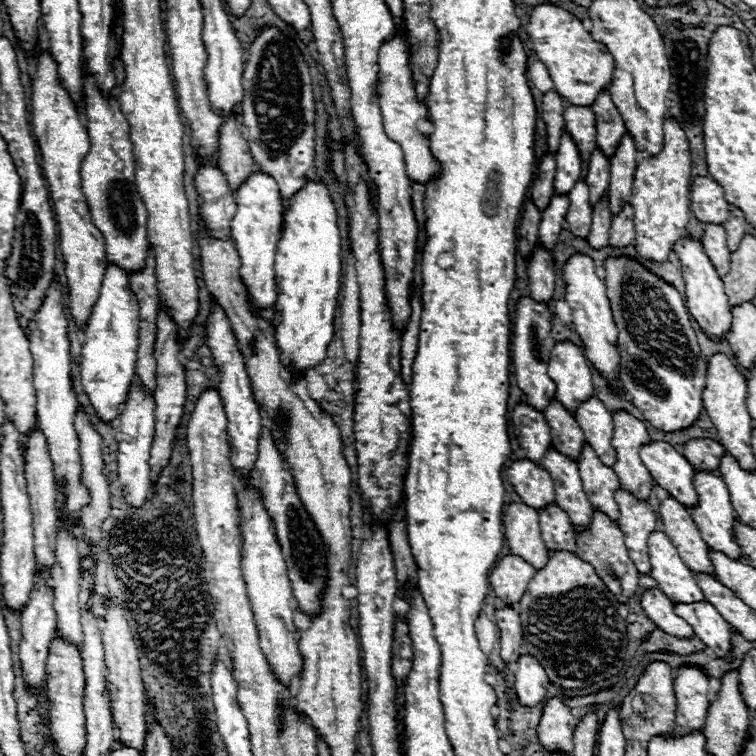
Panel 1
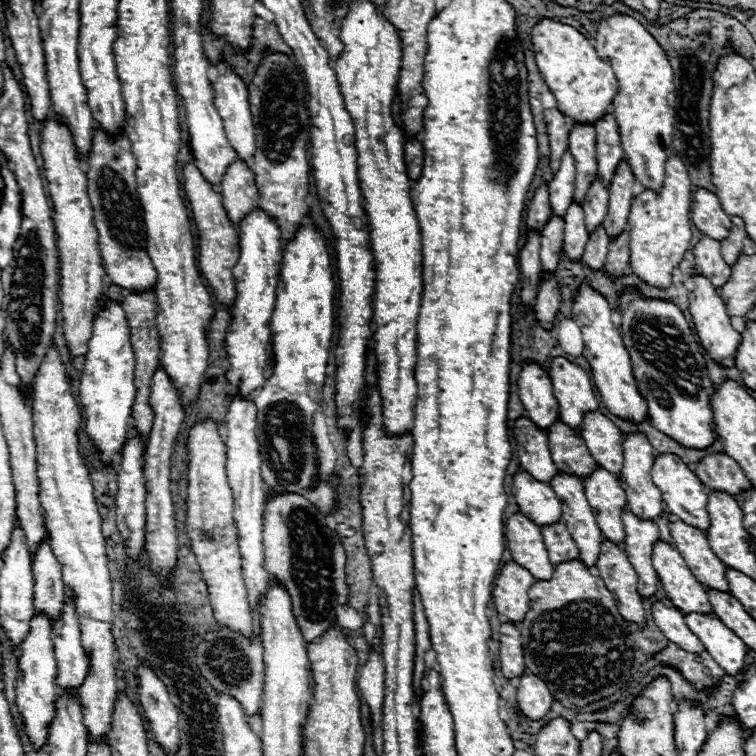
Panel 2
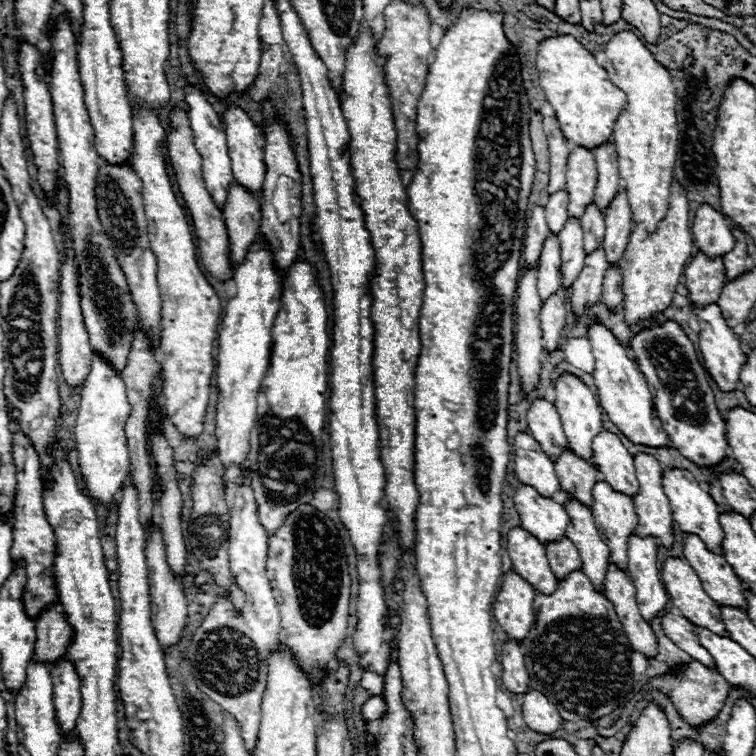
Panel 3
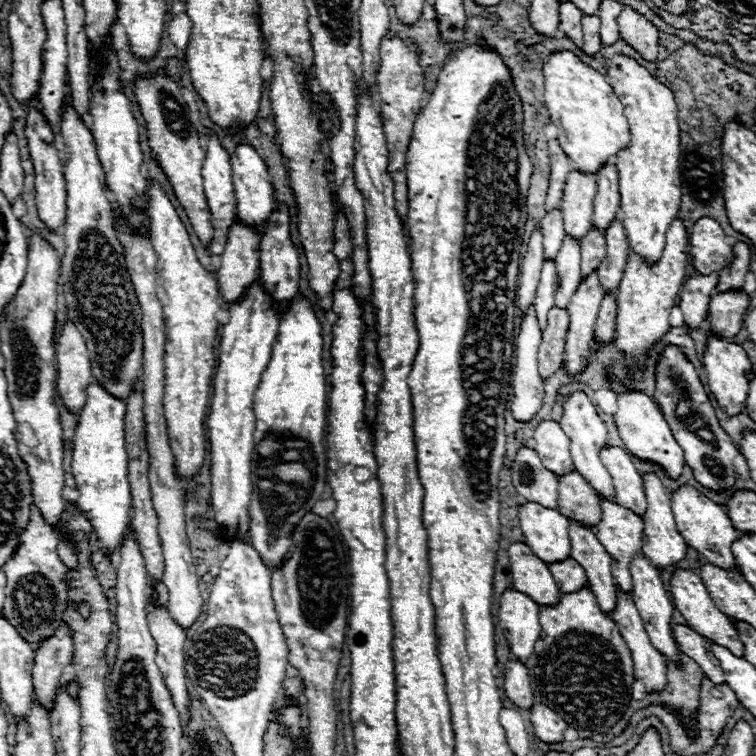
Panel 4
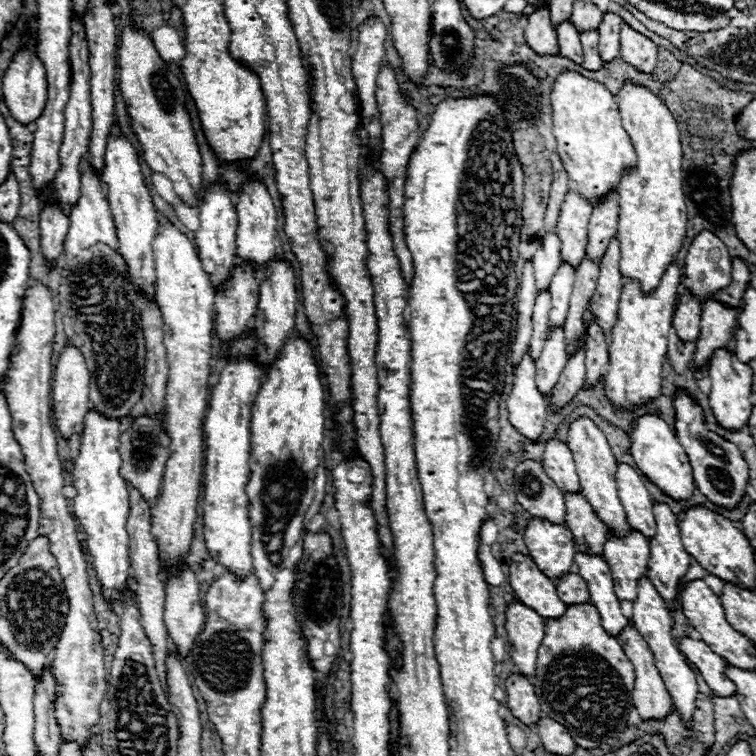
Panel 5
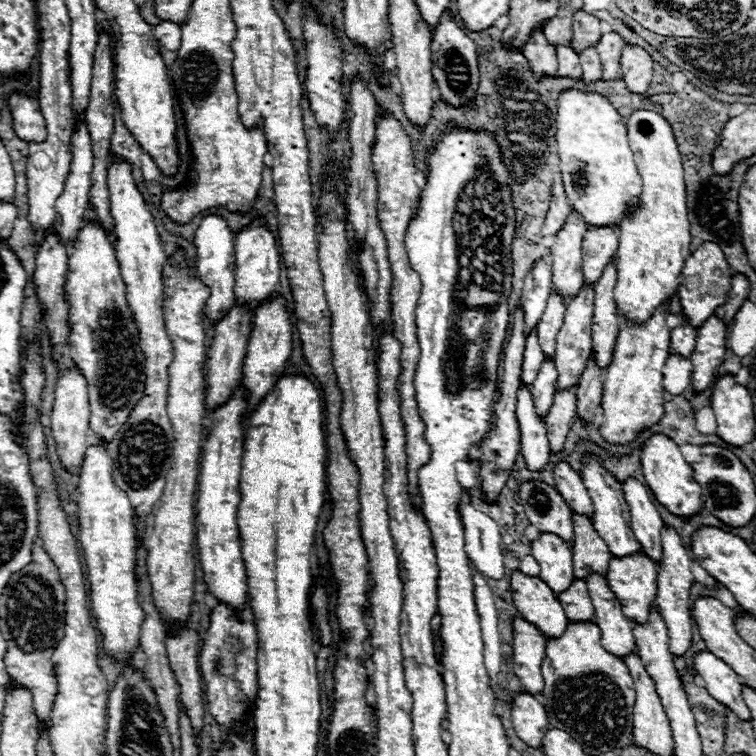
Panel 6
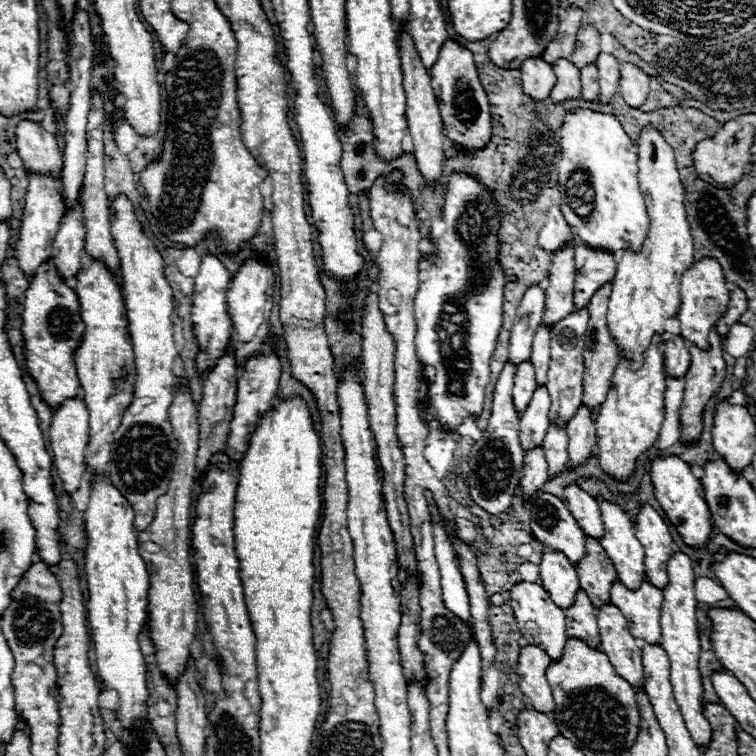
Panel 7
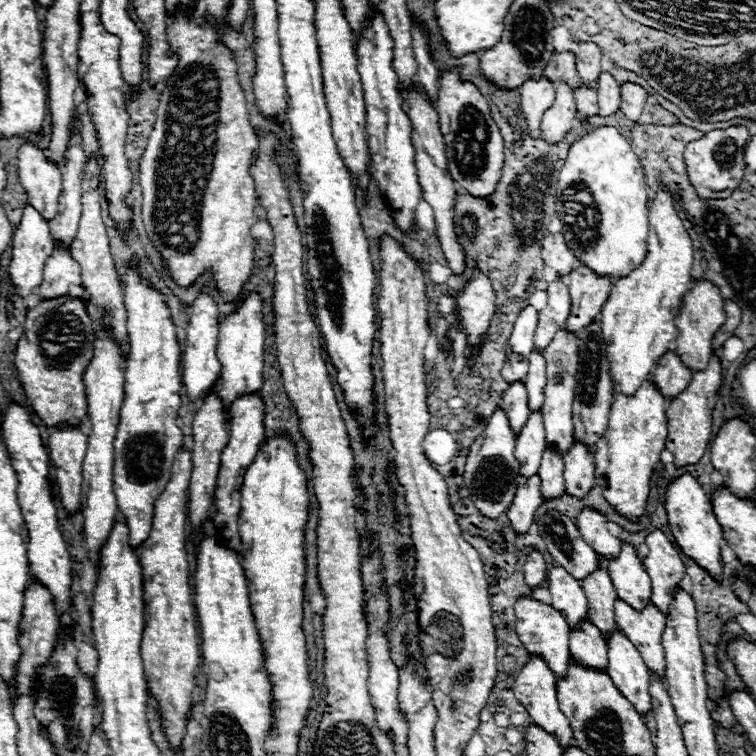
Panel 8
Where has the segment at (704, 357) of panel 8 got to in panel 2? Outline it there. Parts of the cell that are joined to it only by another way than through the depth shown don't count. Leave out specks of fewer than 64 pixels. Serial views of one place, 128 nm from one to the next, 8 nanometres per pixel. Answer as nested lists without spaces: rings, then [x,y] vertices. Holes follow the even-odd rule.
[[[706,188],[694,192],[692,222],[704,236],[710,236],[714,240],[724,240],[732,228],[730,216],[722,210],[718,194]]]

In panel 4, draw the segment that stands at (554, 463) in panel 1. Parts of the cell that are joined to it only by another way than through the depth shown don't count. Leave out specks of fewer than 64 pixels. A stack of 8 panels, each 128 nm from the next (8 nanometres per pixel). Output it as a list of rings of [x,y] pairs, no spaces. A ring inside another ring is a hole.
[[[570,520],[568,534],[572,540],[572,556],[586,570],[588,586],[592,588],[596,602],[604,612],[612,612],[616,606],[616,584],[610,570],[610,554],[590,526]]]

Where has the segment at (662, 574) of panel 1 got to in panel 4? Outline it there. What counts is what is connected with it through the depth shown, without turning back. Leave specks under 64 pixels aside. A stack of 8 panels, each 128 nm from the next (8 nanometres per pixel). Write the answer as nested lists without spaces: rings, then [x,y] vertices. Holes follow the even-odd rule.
[[[676,568],[672,572],[672,578],[670,578],[670,592],[672,592],[672,602],[674,602],[676,610],[680,610],[680,614],[686,618],[686,624],[690,628],[700,632],[700,636],[704,636],[704,638],[708,638],[708,640],[712,640],[712,642],[716,642],[720,646],[726,646],[736,656],[744,656],[744,646],[742,646],[742,642],[738,638],[738,632],[736,632],[732,620],[718,610],[718,606],[708,596],[702,578],[694,570]]]

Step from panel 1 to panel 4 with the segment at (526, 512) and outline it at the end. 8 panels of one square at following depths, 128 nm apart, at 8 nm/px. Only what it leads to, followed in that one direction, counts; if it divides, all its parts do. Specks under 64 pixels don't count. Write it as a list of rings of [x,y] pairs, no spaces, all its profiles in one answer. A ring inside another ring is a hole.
[[[514,542],[508,548],[512,584],[516,590],[528,594],[536,604],[554,606],[560,600],[560,590],[548,564],[542,562],[526,542]]]

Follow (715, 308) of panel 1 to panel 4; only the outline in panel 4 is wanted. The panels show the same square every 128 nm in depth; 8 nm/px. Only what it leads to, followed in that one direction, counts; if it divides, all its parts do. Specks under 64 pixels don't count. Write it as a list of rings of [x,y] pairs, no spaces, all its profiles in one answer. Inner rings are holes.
[[[708,334],[706,340],[706,350],[704,350],[704,368],[708,372],[708,388],[714,394],[716,402],[728,412],[728,414],[738,414],[746,402],[748,396],[748,378],[746,374],[752,372],[752,362],[748,360],[748,354],[744,352],[742,346],[726,342],[724,338],[716,334]]]

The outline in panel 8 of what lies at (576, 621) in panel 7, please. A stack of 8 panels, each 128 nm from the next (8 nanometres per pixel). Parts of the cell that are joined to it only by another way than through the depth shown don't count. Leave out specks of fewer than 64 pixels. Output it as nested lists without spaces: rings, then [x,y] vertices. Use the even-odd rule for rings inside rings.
[[[582,620],[576,628],[572,628],[570,654],[578,662],[584,662],[586,666],[592,666],[592,668],[606,670],[608,666],[606,642],[602,640],[600,630],[590,620]]]

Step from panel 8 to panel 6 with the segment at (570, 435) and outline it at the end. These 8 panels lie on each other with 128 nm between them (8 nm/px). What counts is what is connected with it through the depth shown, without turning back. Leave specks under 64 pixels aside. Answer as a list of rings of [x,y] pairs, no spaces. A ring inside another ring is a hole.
[[[584,282],[576,298],[572,298],[566,306],[564,324],[556,336],[556,368],[558,368],[558,382],[556,390],[574,386],[580,382],[580,374],[586,368],[586,360],[592,352],[592,300],[594,300],[594,284]]]

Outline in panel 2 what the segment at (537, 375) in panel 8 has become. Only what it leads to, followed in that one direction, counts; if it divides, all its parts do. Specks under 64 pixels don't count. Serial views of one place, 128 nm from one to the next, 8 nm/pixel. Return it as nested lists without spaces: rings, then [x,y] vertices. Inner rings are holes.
[[[572,202],[564,216],[564,252],[572,260],[578,260],[582,258],[586,242],[588,242],[588,230],[584,222],[584,210],[580,204]]]

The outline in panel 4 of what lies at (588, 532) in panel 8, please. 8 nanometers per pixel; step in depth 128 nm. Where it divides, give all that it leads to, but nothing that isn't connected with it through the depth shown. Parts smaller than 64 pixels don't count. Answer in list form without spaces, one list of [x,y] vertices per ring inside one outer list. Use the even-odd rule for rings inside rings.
[[[542,420],[534,428],[534,440],[536,440],[534,450],[540,454],[540,460],[544,462],[544,466],[548,466],[554,474],[562,476],[574,468],[568,436],[562,432],[558,422]]]

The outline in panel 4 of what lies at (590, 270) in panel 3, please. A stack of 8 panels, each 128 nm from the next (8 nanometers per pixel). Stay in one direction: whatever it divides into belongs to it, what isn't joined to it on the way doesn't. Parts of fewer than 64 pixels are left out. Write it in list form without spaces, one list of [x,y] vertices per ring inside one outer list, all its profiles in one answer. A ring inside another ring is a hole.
[[[594,270],[590,272],[586,280],[580,282],[578,290],[574,292],[566,308],[570,314],[570,326],[566,334],[566,354],[564,356],[568,362],[568,370],[572,374],[584,366],[584,356],[590,350],[596,314],[598,314],[602,296],[604,296],[604,290],[598,280],[598,270]]]

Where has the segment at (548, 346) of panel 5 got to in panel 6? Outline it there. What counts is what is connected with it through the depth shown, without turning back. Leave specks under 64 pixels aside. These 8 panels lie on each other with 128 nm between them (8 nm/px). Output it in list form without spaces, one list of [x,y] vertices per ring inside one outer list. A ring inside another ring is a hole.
[[[546,358],[540,374],[536,376],[536,382],[532,384],[532,398],[536,404],[536,410],[546,416],[548,408],[552,406],[554,400],[554,392],[556,392],[556,380],[558,380],[558,370],[556,370],[556,362],[554,358]]]

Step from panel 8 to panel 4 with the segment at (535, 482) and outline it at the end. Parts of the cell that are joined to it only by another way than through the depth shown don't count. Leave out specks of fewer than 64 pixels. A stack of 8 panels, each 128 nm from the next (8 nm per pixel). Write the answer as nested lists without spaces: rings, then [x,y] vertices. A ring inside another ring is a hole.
[[[534,304],[528,308],[526,312],[526,318],[524,322],[520,324],[520,332],[518,332],[518,338],[514,340],[514,354],[516,354],[516,364],[514,364],[514,382],[512,382],[512,388],[514,388],[514,400],[512,400],[512,414],[516,420],[522,420],[522,422],[528,422],[532,420],[532,416],[540,410],[542,406],[542,398],[544,398],[544,382],[540,378],[540,372],[538,372],[538,348],[540,348],[540,342],[542,342],[542,332],[540,332],[540,326],[538,326],[538,320],[536,320],[536,310],[534,310]]]

